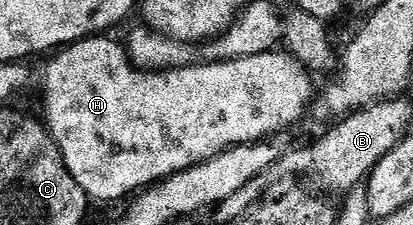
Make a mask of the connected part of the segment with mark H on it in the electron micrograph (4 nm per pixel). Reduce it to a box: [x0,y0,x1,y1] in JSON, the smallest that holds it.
[43,35,314,202]

